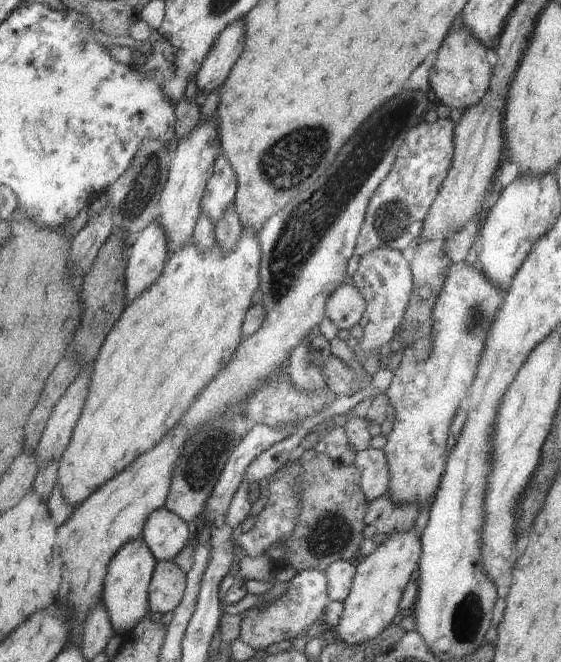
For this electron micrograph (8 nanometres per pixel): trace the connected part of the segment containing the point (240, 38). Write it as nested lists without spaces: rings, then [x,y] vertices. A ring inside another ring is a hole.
[[[236,20],[218,36],[214,48],[208,52],[196,76],[198,90],[207,96],[221,86],[229,76],[232,66],[242,54],[245,43],[245,20]]]

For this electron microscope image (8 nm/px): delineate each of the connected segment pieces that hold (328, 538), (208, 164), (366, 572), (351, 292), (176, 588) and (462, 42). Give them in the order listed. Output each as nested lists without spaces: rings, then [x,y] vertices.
[[[315,448],[305,450],[301,462],[305,478],[302,514],[294,532],[281,544],[285,547],[283,556],[298,573],[306,568],[325,572],[331,563],[350,561],[360,553],[369,501],[362,491],[361,473],[355,465],[336,462],[325,453],[316,452]]]
[[[202,120],[184,141],[178,141],[178,148],[172,153],[170,174],[160,196],[158,222],[164,228],[169,241],[169,252],[191,242],[196,220],[200,216],[201,203],[208,180],[214,173],[215,160],[222,155],[222,144],[218,135],[217,120]]]
[[[414,528],[394,532],[384,538],[384,542],[377,545],[372,554],[356,566],[349,597],[344,602],[342,618],[334,630],[335,637],[352,645],[372,640],[385,631],[399,613],[398,607],[407,584],[417,576],[420,556],[421,538],[416,536]]]
[[[342,283],[326,300],[326,317],[339,330],[349,330],[360,323],[367,304],[353,284]]]
[[[158,561],[149,585],[151,616],[173,612],[182,601],[187,576],[172,561]]]
[[[455,23],[442,42],[434,64],[430,66],[429,84],[440,105],[464,112],[484,100],[490,88],[492,70],[486,59],[487,48],[472,34]]]

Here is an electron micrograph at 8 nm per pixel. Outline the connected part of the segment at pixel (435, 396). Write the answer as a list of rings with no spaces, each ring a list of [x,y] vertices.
[[[472,259],[470,262],[453,263],[448,268],[448,282],[444,284],[432,310],[432,350],[427,360],[417,360],[413,347],[408,346],[403,351],[400,363],[393,367],[394,378],[387,390],[386,399],[394,407],[396,414],[392,432],[383,450],[388,458],[391,475],[389,494],[395,502],[416,502],[420,507],[433,503],[436,490],[441,486],[450,452],[450,427],[462,408],[462,400],[467,398],[468,390],[476,380],[476,372],[480,368],[480,358],[488,338],[488,328],[492,326],[492,316],[496,316],[496,310],[500,310],[500,304],[504,300],[505,294],[500,294],[496,288],[492,288],[492,284],[488,284],[484,274],[477,272],[475,263]]]

